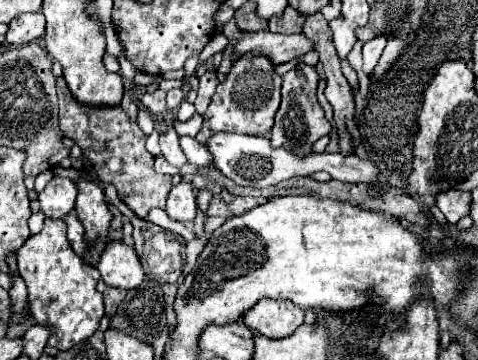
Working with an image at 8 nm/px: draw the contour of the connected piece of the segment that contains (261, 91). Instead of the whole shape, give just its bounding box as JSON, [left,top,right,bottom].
[197,55,281,145]

